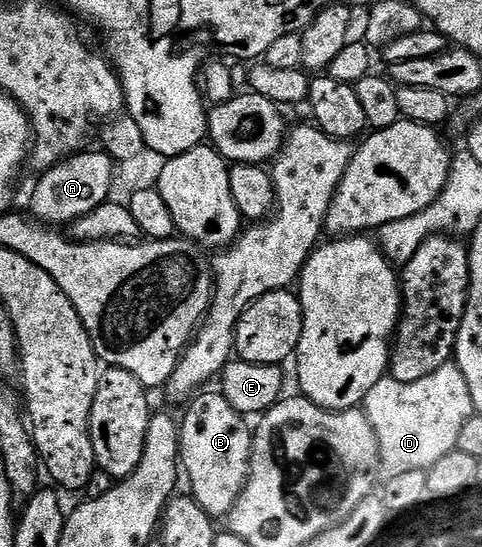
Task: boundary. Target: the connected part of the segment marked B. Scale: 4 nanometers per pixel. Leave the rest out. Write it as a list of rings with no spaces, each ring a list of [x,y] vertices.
[[[206,389],[194,396],[185,408],[186,416],[181,416],[178,433],[178,449],[180,452],[180,467],[184,479],[190,482],[189,494],[211,517],[229,516],[230,510],[236,505],[240,493],[244,489],[246,479],[250,476],[250,444],[252,442],[251,424],[228,405],[228,401],[217,390]]]

